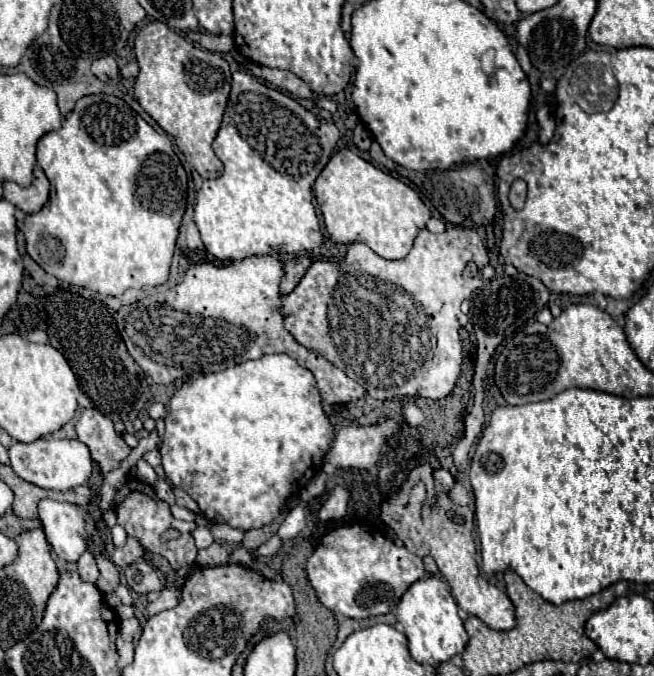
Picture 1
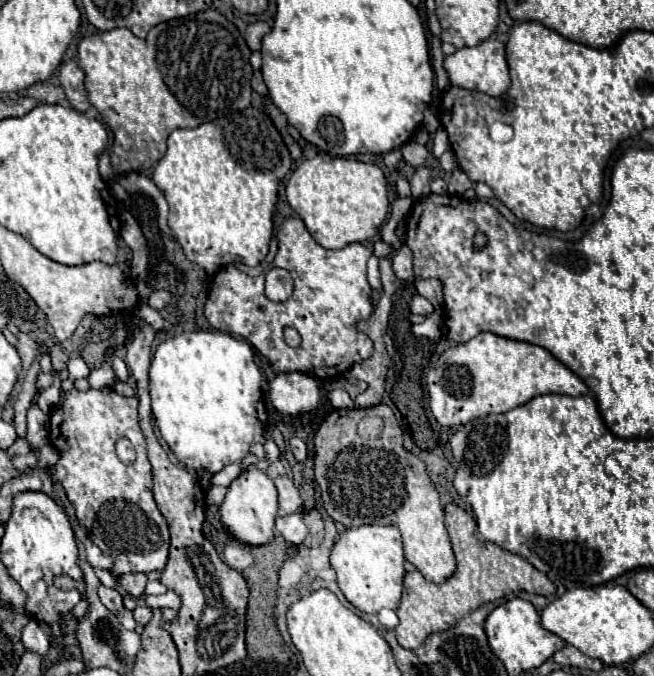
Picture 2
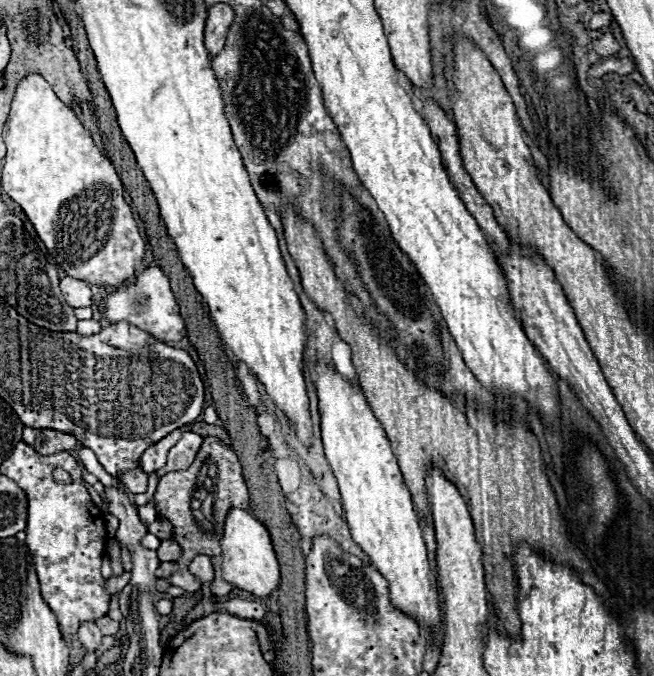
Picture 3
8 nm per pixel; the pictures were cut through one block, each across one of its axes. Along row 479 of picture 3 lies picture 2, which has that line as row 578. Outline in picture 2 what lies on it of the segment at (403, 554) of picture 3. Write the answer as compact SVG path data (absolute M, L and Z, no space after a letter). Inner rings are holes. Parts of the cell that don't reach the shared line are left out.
M360 526L344 530L330 552L330 566L336 570L336 582L346 600L358 608L360 612L380 612L382 608L396 610L402 596L402 578L404 570L404 554L402 554L402 538L396 526Z

